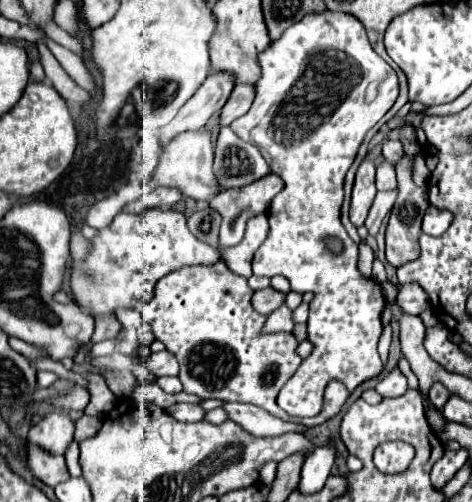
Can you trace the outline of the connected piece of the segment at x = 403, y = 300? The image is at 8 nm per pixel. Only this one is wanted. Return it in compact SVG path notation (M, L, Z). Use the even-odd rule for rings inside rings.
M407 283L407 285L401 285L401 289L399 289L397 305L407 315L419 315L429 307L429 299L421 287Z

